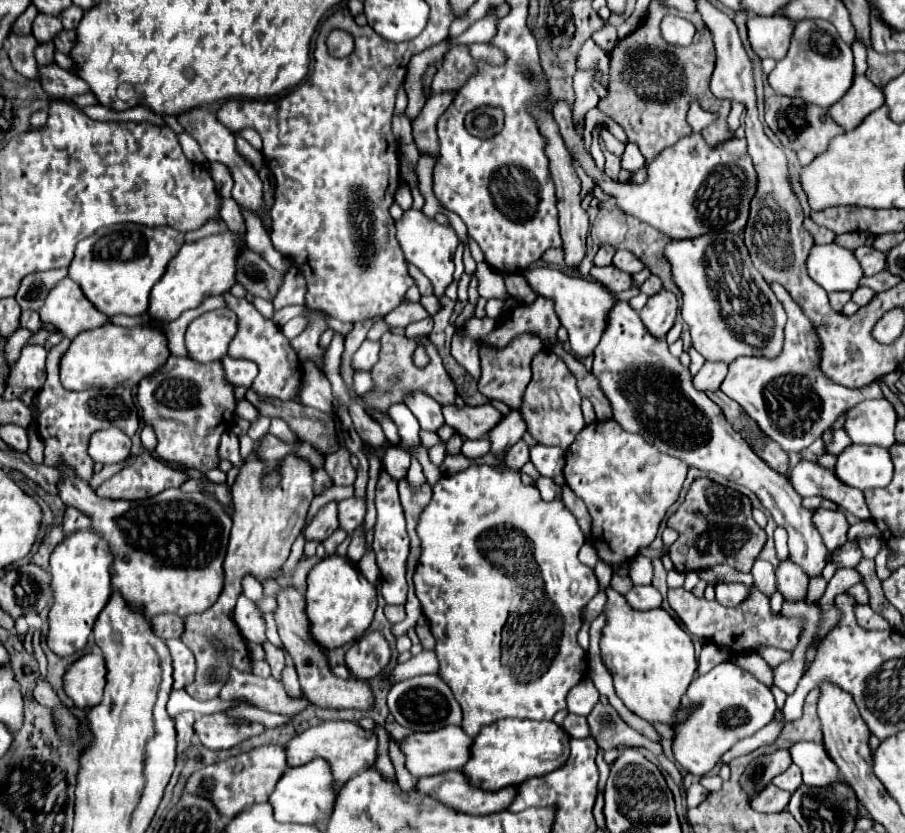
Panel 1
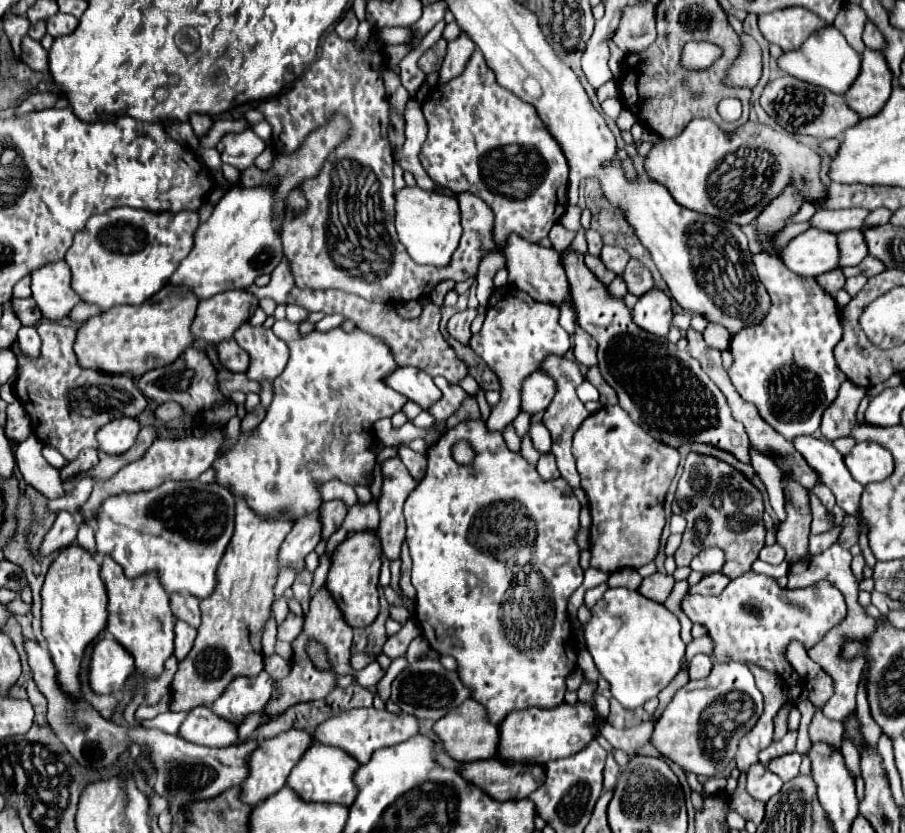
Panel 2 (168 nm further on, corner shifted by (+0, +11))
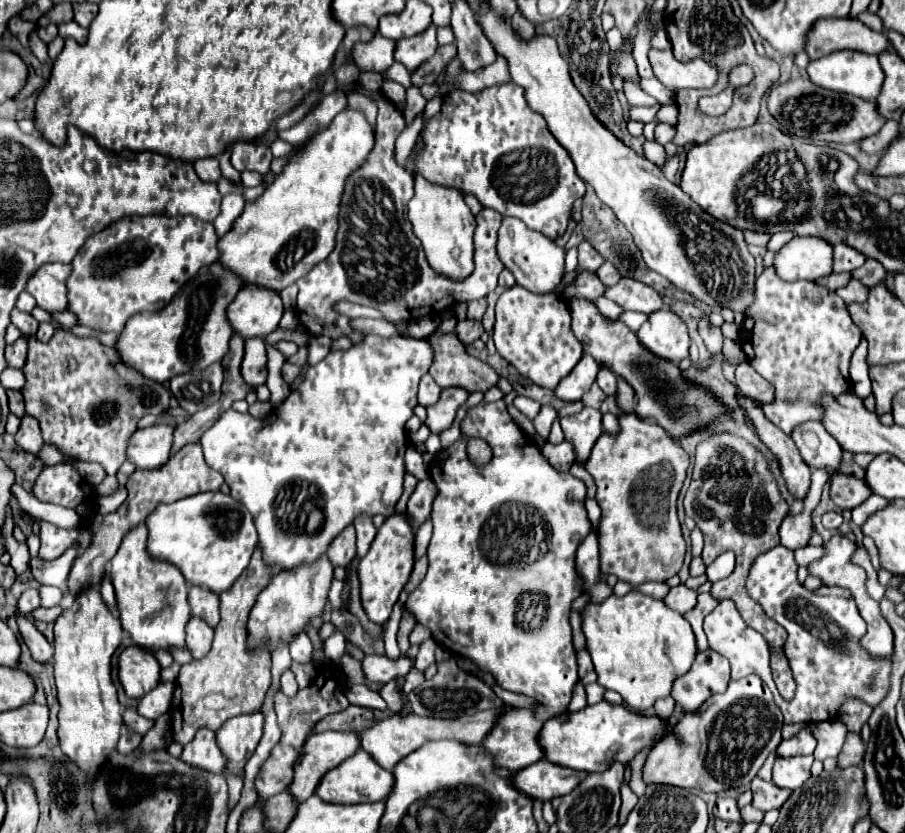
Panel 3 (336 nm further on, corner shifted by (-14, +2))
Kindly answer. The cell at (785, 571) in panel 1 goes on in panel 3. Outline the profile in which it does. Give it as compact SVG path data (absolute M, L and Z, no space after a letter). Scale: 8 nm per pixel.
M744 396L742 404L748 410L748 414L760 434L760 440L776 456L790 496L794 500L806 500L810 484L812 484L810 468L808 468L808 464L804 464L800 452L796 452L796 444L792 444L792 438L788 438L784 432L780 432L780 428L776 428L770 420L766 420L766 416L762 414L762 410L758 408L758 404L752 398Z

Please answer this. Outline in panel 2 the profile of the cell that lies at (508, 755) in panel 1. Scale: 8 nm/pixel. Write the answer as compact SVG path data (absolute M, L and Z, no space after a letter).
M584 701L576 705L562 703L554 709L532 707L530 711L514 711L500 725L500 759L520 763L548 763L552 759L572 757L596 739L600 725L606 723L598 711Z

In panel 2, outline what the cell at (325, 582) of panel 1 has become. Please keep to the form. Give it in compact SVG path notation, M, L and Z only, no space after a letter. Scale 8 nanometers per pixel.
M356 531L352 533L338 551L334 551L334 559L326 577L326 585L334 595L338 607L344 613L344 619L352 627L366 627L370 625L378 611L378 575L382 567L382 545L376 531Z

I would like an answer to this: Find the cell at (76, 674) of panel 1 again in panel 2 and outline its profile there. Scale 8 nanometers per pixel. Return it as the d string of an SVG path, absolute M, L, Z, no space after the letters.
M104 633L104 639L100 639L96 645L94 645L94 653L92 653L92 661L90 661L90 687L100 693L100 695L108 695L108 693L120 693L126 679L134 673L134 659L132 655L110 635L110 633Z

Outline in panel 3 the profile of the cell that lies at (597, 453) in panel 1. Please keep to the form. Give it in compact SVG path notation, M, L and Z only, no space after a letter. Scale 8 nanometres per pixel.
M620 414L618 424L620 424L618 434L602 432L602 436L596 440L592 456L586 462L586 470L598 486L596 502L602 508L602 520L598 526L600 570L604 574L614 574L618 580L628 582L634 588L648 580L654 582L668 580L680 570L684 562L686 544L676 516L676 500L686 478L688 454L658 424L640 420L636 414Z

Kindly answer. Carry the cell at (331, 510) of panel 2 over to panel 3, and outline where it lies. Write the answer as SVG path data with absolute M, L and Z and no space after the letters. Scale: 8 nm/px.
M354 526L344 528L344 532L340 532L340 536L336 536L336 540L332 540L332 544L328 544L326 554L332 562L332 566L346 566L352 560L352 556L356 556Z

